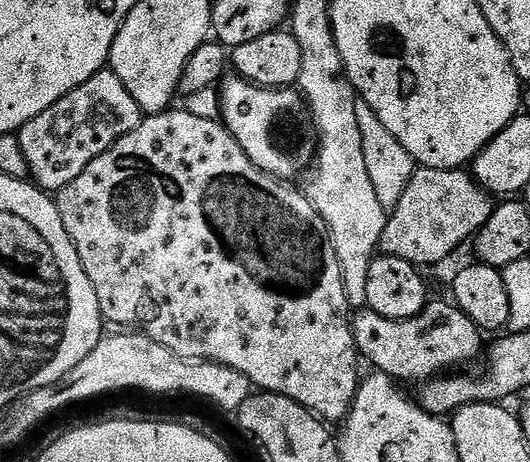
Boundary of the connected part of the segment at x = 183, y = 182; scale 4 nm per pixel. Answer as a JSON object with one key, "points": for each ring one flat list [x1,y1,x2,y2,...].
{"points":[[170,107,161,113,144,116,143,121,129,135,117,139,109,151,97,155,93,163,73,179,57,194,59,214,69,231,69,239,77,247,77,255,97,291,97,303,103,312,104,322,111,321,115,327,130,327,142,331,157,343,169,347,181,357,196,361,216,361,235,371,241,371,256,390,268,393,280,393,292,397,297,403,311,410,324,422,342,422,351,404,361,380,359,365,361,358,353,335,353,307,345,295,345,283,341,279,341,263,337,251,331,242,331,233,325,219,313,207,306,192,294,189,294,184,286,180,263,173,245,155,237,139,227,130,227,126,211,117,202,117,199,113,190,113,187,109]]}

